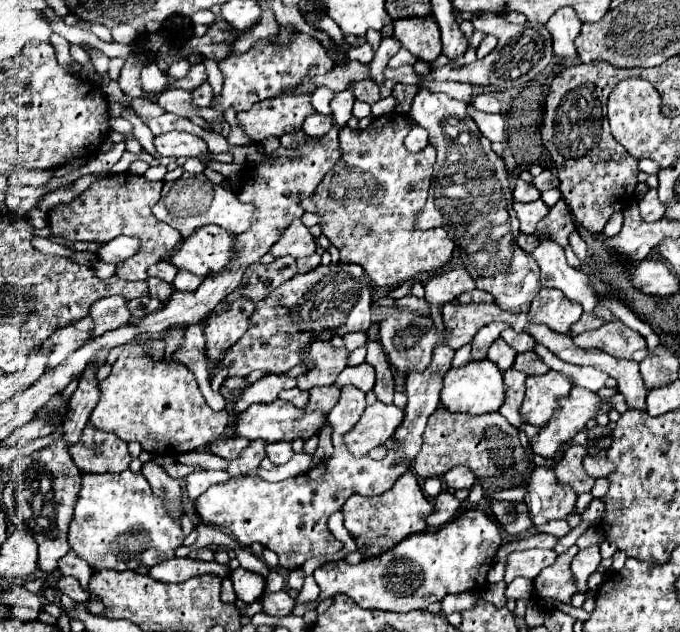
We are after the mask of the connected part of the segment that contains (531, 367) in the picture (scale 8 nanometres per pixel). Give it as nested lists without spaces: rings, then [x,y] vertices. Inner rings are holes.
[[[525,351],[525,353],[519,353],[515,357],[515,363],[511,369],[517,369],[517,371],[523,371],[525,375],[543,375],[549,371],[549,367],[533,353],[533,351]]]

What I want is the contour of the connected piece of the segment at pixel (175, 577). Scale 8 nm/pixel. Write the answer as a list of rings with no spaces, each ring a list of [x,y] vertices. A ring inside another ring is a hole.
[[[167,559],[163,563],[157,563],[149,569],[149,577],[161,581],[161,583],[179,583],[185,581],[189,577],[199,577],[199,575],[217,575],[221,579],[225,579],[231,569],[227,565],[221,563],[205,563],[205,561],[197,561],[197,559]]]

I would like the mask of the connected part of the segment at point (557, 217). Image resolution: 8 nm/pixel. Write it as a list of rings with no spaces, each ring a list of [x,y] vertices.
[[[559,199],[551,207],[551,211],[547,213],[547,217],[543,217],[537,223],[535,235],[543,237],[543,239],[549,239],[549,241],[555,241],[561,247],[567,247],[569,245],[569,235],[573,231],[575,231],[575,225],[573,225],[573,219],[569,215],[569,209],[567,209],[565,201]]]

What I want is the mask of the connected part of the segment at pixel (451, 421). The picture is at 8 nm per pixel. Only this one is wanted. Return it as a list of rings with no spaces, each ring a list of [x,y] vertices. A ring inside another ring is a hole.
[[[439,407],[427,421],[427,429],[423,433],[423,447],[413,461],[413,471],[421,479],[441,477],[445,471],[459,463],[469,467],[479,483],[497,479],[527,481],[533,469],[527,449],[519,441],[519,429],[513,427],[497,411],[471,417],[465,413],[449,413],[449,409]]]

